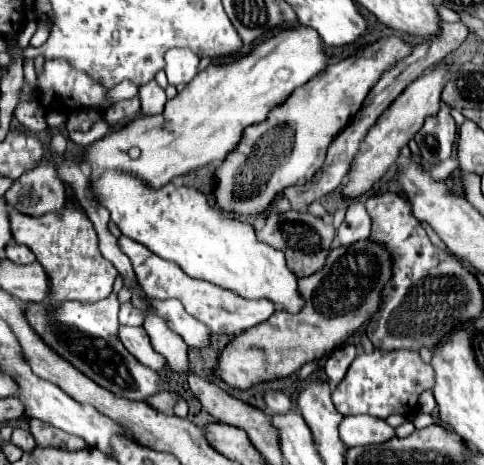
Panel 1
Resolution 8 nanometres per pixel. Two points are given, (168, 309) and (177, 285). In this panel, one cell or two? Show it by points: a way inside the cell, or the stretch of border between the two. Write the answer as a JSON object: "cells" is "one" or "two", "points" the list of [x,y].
{"cells":"two","points":[[147,297],[154,300],[169,300],[170,298],[179,300],[188,314],[191,314],[196,320],[199,320],[209,328],[211,335]]}

